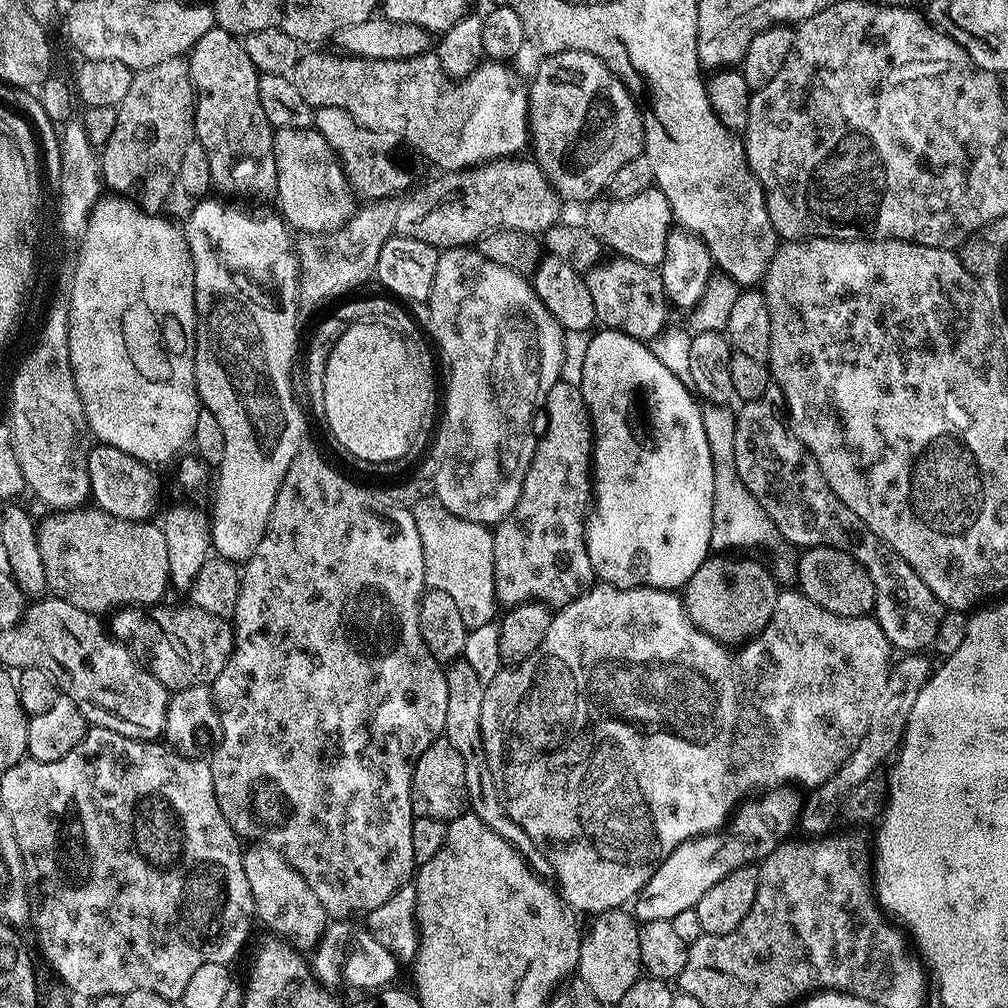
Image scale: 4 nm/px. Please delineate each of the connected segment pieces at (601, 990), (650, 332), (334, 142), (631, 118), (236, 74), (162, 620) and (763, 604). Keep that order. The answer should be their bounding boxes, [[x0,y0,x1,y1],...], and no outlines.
[[577,909,642,1006],[586,259,670,342],[314,108,408,201],[530,52,644,202],[187,26,276,196],[110,606,234,690],[682,554,782,646]]

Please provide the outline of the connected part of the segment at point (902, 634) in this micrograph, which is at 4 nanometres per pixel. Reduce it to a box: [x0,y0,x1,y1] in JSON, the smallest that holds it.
[734,386,946,654]

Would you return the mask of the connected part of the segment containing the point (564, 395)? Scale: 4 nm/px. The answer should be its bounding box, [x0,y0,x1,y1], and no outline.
[492,380,598,606]

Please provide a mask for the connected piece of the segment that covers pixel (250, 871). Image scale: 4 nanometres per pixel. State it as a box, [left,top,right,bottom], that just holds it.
[243,843,330,949]

